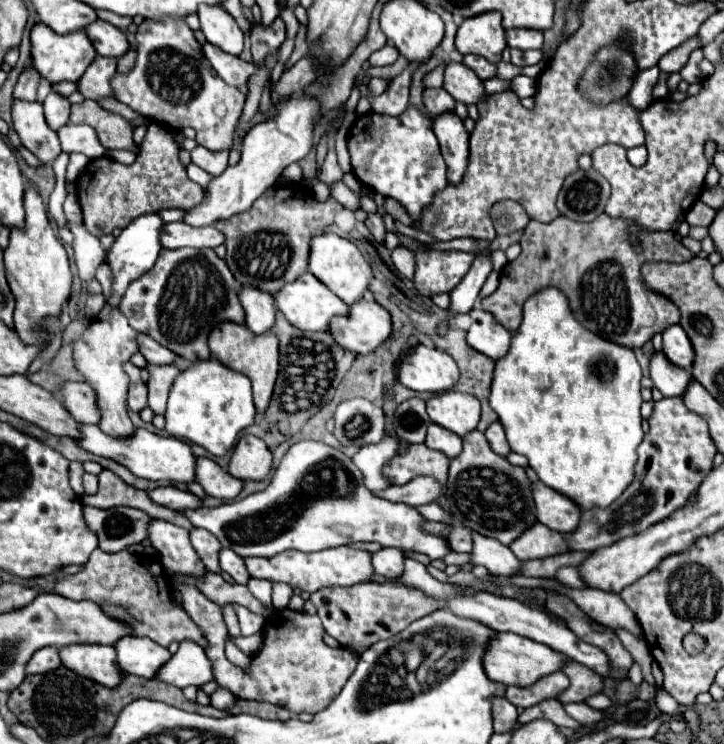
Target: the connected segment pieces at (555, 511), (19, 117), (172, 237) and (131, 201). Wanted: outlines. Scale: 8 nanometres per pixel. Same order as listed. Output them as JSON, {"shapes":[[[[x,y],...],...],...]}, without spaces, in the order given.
{"shapes":[[[[540,481],[532,483],[532,495],[540,523],[564,535],[570,535],[578,527],[582,511],[572,503],[570,497],[564,497],[562,493],[548,489]]],[[[12,101],[12,123],[20,135],[22,145],[32,151],[42,163],[54,163],[60,155],[60,143],[52,129],[48,129],[38,101]]],[[[168,223],[164,225],[164,231],[160,235],[162,247],[166,249],[178,249],[178,247],[218,247],[226,241],[224,233],[220,233],[214,225],[204,227],[192,227],[188,223]]],[[[150,123],[140,145],[140,153],[132,165],[122,165],[110,157],[92,159],[76,181],[76,195],[88,233],[100,239],[116,227],[124,229],[134,217],[144,213],[160,213],[172,207],[192,209],[194,205],[200,205],[204,199],[204,189],[188,179],[186,167],[180,163],[178,153],[180,149],[174,143],[172,133],[158,123]]]]}

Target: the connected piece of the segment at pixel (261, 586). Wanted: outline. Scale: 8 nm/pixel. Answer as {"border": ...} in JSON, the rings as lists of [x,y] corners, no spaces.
{"border":[[[250,579],[248,581],[248,589],[264,603],[264,605],[272,605],[270,603],[270,591],[272,591],[272,583],[270,581],[260,581],[260,579]]]}

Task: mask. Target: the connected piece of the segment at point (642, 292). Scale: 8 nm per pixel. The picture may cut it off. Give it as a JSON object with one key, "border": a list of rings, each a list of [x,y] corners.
{"border":[[[606,213],[592,223],[580,223],[560,215],[546,225],[530,221],[520,245],[520,257],[506,263],[500,273],[498,289],[482,299],[482,307],[494,313],[496,321],[510,333],[520,325],[522,305],[528,295],[548,285],[560,287],[566,293],[574,317],[580,319],[586,329],[624,347],[642,347],[654,333],[680,321],[680,309],[662,293],[648,289],[640,273],[644,263],[686,263],[694,257],[672,231],[650,233],[650,249],[632,249],[624,221],[612,221]]]}

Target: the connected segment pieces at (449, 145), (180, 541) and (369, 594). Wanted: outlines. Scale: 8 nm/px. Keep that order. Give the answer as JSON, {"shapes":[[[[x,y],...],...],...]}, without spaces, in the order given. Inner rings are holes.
{"shapes":[[[[450,111],[436,115],[432,121],[442,157],[448,165],[448,181],[458,183],[468,165],[468,131],[462,119]]],[[[152,519],[148,521],[148,539],[160,553],[162,565],[168,573],[186,573],[194,577],[206,573],[204,563],[196,557],[196,551],[190,545],[186,529],[164,519]]],[[[366,581],[350,587],[324,587],[314,591],[308,599],[314,603],[326,633],[332,635],[344,649],[352,649],[356,655],[364,653],[370,645],[374,645],[374,641],[390,639],[406,629],[412,621],[436,611],[432,601],[424,601],[416,589],[396,585],[396,581]],[[374,635],[378,639],[374,639]]]]}

